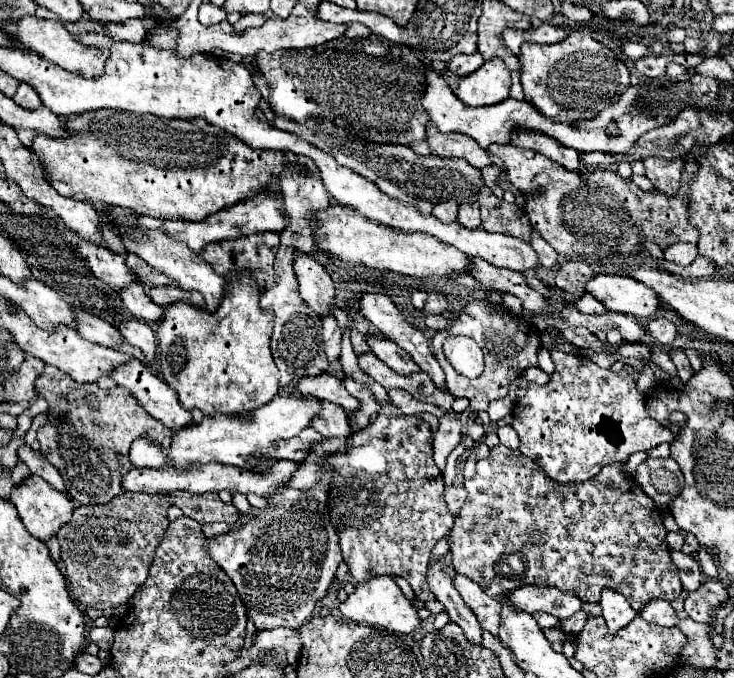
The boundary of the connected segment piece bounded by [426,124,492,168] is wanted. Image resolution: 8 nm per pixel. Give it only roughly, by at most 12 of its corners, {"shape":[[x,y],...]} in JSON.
{"shape":[[460,132],[426,134],[432,154],[466,158],[474,168],[492,164],[488,152]]}

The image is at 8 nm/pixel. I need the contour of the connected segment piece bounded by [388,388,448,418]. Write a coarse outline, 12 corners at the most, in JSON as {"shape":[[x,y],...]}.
{"shape":[[390,388],[392,404],[408,416],[430,412],[436,418],[448,414],[444,410],[408,396],[404,390]]}

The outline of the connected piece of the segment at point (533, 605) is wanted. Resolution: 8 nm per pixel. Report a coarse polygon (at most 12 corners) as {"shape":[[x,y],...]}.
{"shape":[[522,586],[508,594],[518,610],[568,618],[582,600],[558,588]]}

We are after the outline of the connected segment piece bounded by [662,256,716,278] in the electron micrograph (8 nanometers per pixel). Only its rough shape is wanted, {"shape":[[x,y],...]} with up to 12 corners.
{"shape":[[698,256],[686,268],[662,260],[662,268],[686,278],[710,278],[716,264]]}

